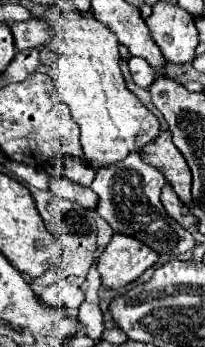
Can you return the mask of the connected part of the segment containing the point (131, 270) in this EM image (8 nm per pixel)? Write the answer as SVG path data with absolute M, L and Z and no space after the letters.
M114 234L98 256L98 272L106 290L120 290L158 262L158 254L136 238Z

